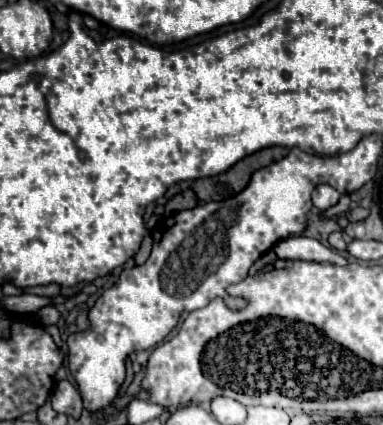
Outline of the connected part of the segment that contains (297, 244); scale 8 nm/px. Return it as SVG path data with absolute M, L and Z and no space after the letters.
M290 236L280 240L274 246L274 252L278 254L278 258L286 258L286 260L314 260L314 262L330 262L330 264L338 264L338 266L348 266L350 262L340 256L338 252L332 252L330 248L324 248L318 240L306 238L306 236Z

